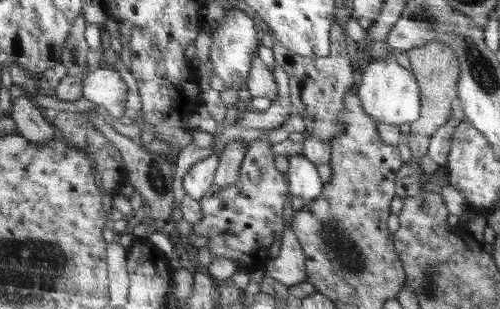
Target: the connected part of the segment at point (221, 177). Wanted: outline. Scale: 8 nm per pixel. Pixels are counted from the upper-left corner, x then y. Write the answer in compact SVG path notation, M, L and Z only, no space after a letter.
M234 140L224 146L224 150L219 157L214 183L207 196L210 196L212 193L217 193L217 191L235 183L235 180L239 177L245 155L246 149L242 140Z

